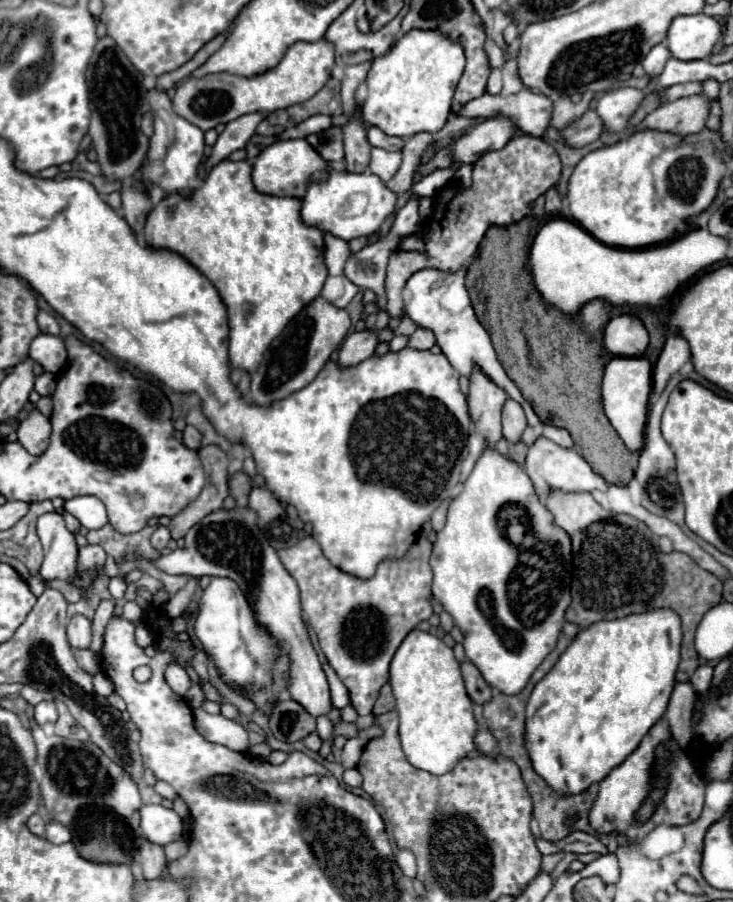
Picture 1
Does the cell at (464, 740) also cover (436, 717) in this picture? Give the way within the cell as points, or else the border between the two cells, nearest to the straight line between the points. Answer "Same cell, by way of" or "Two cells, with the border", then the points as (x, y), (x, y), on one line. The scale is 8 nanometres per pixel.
Same cell, by way of (448, 733)

